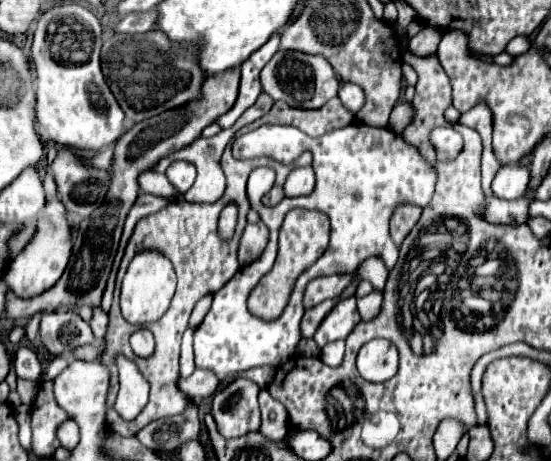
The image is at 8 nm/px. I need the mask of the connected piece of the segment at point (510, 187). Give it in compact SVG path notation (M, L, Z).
M506 165L498 171L492 183L492 189L494 189L494 195L502 199L522 197L522 193L530 189L530 171L518 165Z

